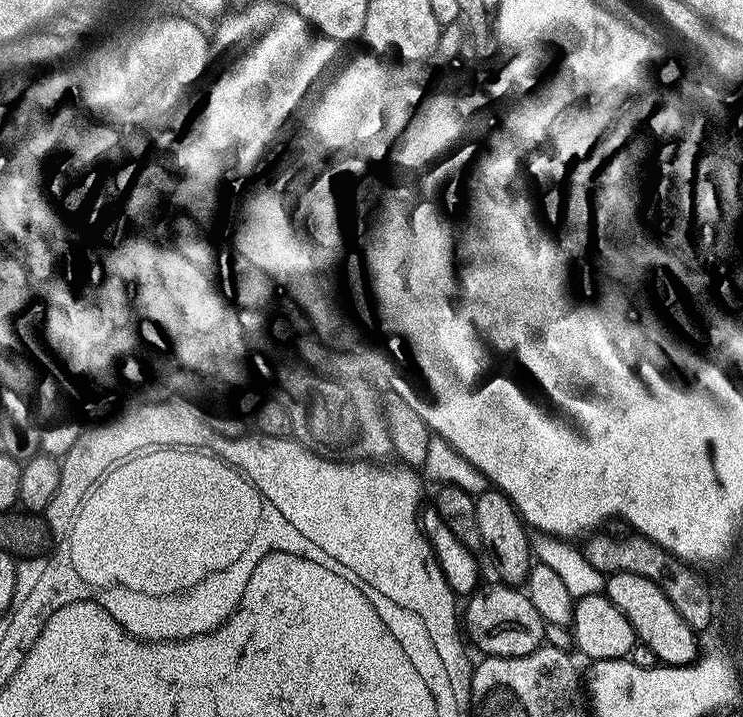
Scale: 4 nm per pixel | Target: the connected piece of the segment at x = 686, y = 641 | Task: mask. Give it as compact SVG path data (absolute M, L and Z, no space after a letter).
M616 570L607 577L606 595L610 603L618 606L622 614L626 614L639 643L648 646L661 665L687 666L697 659L697 633L684 621L682 614L670 602L670 598L653 580Z

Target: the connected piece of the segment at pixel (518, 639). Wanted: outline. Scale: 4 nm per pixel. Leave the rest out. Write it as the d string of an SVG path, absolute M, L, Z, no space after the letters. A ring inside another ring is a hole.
M497 587L489 592L481 591L467 601L468 609L462 612L467 639L476 640L484 656L530 656L545 643L544 619L538 610L534 610L534 602L530 602L528 595L519 587Z

